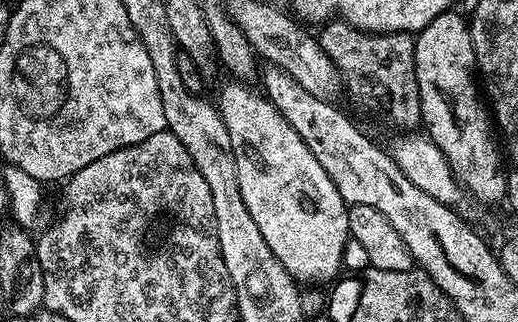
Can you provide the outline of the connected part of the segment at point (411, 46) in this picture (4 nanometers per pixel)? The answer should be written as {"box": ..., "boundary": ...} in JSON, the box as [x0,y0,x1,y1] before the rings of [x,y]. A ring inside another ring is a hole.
{"box":[319,17,422,129],"boundary":[[[334,17],[320,28],[319,38],[323,53],[331,57],[341,74],[344,90],[359,106],[378,111],[397,129],[417,129],[422,126],[419,81],[415,77],[417,45],[410,32],[361,31],[346,19]]]}

